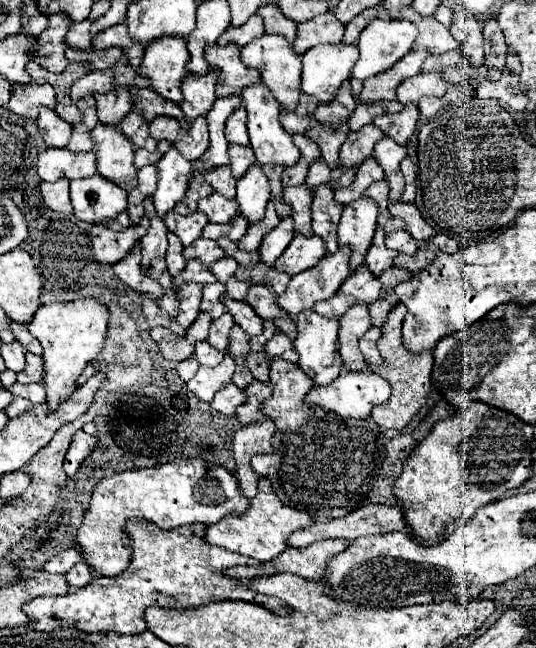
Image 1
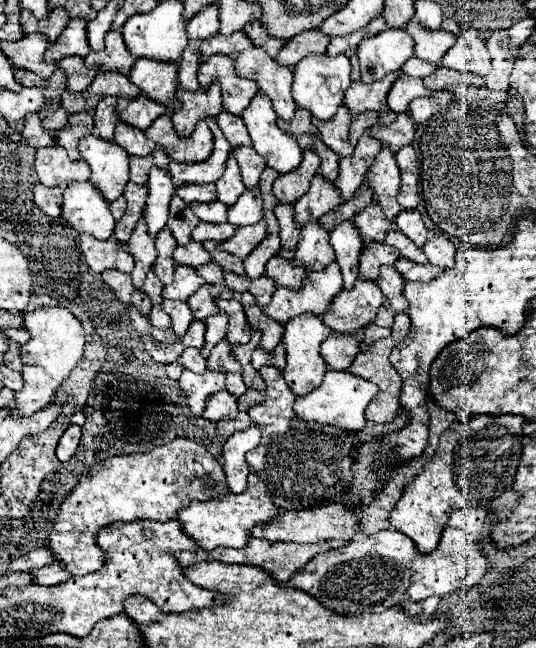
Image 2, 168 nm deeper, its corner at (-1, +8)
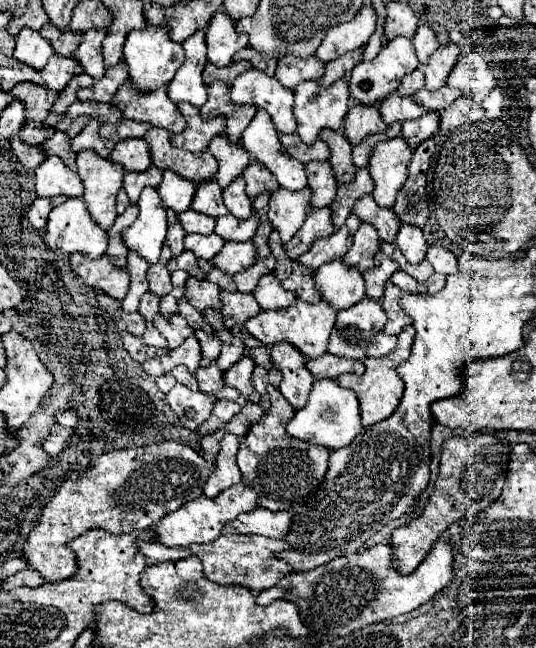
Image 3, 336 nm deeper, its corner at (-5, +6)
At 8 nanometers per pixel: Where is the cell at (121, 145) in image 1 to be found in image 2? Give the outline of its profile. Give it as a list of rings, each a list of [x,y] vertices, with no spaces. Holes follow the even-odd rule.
[[[98,135],[84,137],[78,149],[82,161],[90,167],[90,183],[108,203],[118,199],[128,183],[128,153],[112,141],[102,141]]]

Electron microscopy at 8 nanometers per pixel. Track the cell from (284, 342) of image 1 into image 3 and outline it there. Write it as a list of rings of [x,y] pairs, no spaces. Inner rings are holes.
[[[256,367],[254,369],[254,375],[252,375],[252,385],[256,387],[256,391],[262,395],[262,407],[268,409],[268,393],[266,393],[266,385],[272,383],[272,385],[280,385],[280,371],[274,369],[274,371],[266,371],[266,369],[260,369]]]

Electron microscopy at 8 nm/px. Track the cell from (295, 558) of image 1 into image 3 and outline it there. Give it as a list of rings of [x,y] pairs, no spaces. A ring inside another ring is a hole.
[[[222,535],[216,541],[212,541],[210,545],[190,545],[190,547],[166,547],[160,543],[144,543],[138,541],[140,551],[154,563],[166,563],[166,561],[180,561],[186,559],[190,555],[196,555],[202,565],[204,565],[204,575],[220,585],[244,585],[248,589],[254,589],[258,593],[262,593],[262,589],[270,589],[274,587],[282,575],[290,573],[292,569],[288,569],[286,561],[280,561],[278,553],[288,551],[288,543],[286,541],[278,541],[278,539],[268,539],[262,535]]]

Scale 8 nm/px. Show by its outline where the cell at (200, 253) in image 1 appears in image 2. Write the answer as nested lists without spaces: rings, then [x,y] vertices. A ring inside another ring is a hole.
[[[190,241],[188,245],[176,247],[176,251],[172,253],[172,259],[174,259],[178,265],[198,267],[198,265],[204,265],[204,263],[208,263],[208,261],[210,261],[210,255],[204,251],[202,243]]]

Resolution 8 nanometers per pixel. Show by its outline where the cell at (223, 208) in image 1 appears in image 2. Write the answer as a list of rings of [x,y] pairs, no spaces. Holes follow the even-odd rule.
[[[216,201],[216,203],[192,203],[190,209],[204,223],[226,223],[226,209],[228,207],[220,201]]]

